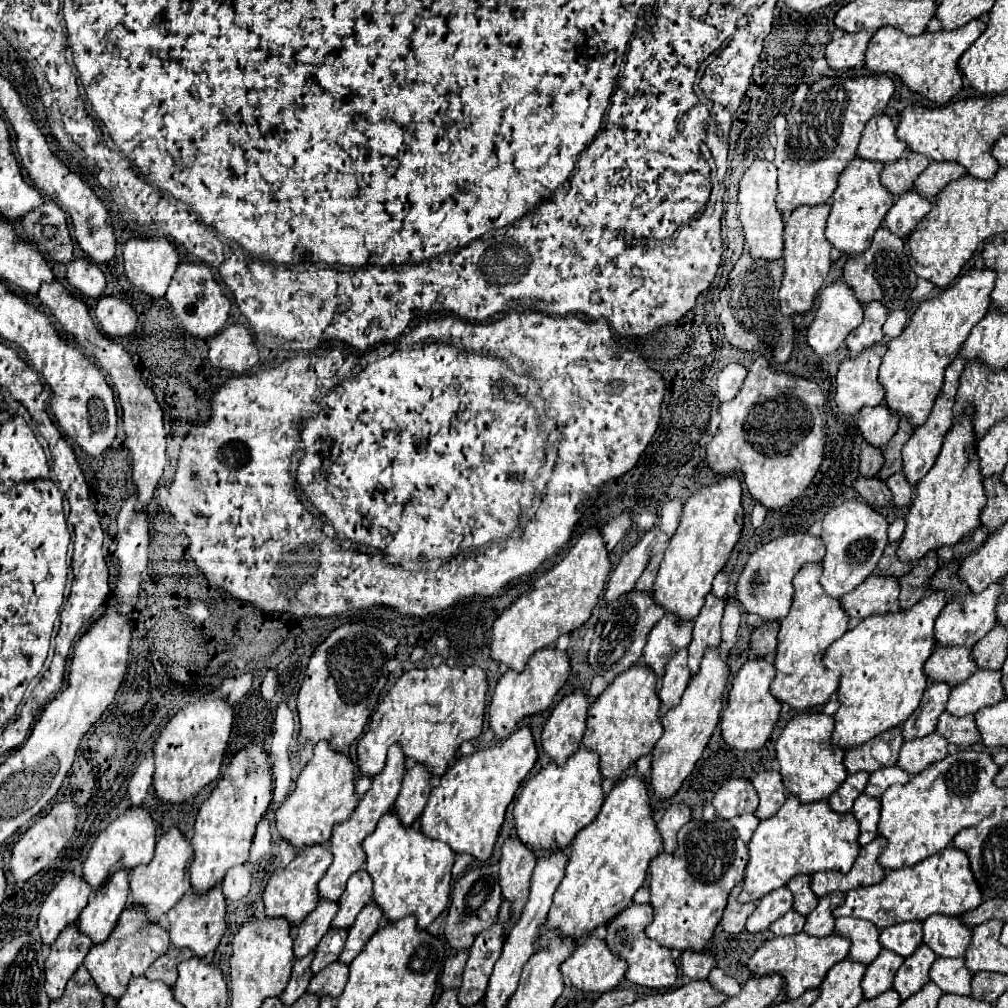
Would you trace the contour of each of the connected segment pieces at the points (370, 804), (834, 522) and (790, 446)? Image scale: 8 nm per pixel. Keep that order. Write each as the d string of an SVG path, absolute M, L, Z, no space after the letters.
M391 746L389 754L387 754L387 766L383 768L381 774L375 776L371 788L367 790L367 794L359 800L357 808L353 810L351 818L347 822L341 822L339 826L335 826L333 830L333 836L331 836L331 854L333 854L333 862L327 870L327 874L319 880L317 884L317 890L319 890L319 896L321 898L327 898L327 900L333 900L337 902L345 890L345 882L349 880L349 876L355 874L355 870L359 870L365 862L363 858L363 848L361 848L361 842L375 830L379 818L393 808L395 804L395 798L399 796L399 790L401 790L401 778L403 778L403 772L405 772L405 758L403 758L403 752L399 750L399 746Z
M847 500L831 508L823 518L821 540L827 548L823 558L823 574L819 584L825 594L841 600L847 592L855 590L867 576L873 574L885 546L887 546L887 522L881 514L871 510L861 500Z
M757 358L743 382L743 388L731 402L723 402L719 408L721 424L711 444L707 446L707 464L715 474L739 474L749 490L749 496L755 504L763 504L767 510L775 512L799 498L805 488L811 484L821 460L825 446L825 394L823 390L803 378L795 378L771 368L767 358Z

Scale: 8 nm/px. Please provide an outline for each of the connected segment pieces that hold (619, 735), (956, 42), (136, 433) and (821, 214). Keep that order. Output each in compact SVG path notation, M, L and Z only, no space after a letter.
M633 666L625 670L607 690L593 702L587 714L587 730L581 744L599 754L601 774L605 780L621 776L641 756L647 756L655 742L661 738L663 726L659 720L659 696L657 678L645 666Z
M981 20L969 22L953 32L939 30L933 34L925 32L921 36L907 36L891 26L885 26L879 28L869 40L869 46L865 50L865 66L873 74L897 76L911 92L917 92L923 98L943 106L961 90L963 76L957 68L957 58L975 42L975 38L979 38L983 30L985 24Z
M53 280L51 284L43 282L37 296L39 296L41 304L51 310L51 314L57 318L57 322L63 326L63 330L75 338L75 342L83 348L83 352L93 352L91 360L109 374L111 384L117 392L121 410L123 410L123 428L125 428L127 446L129 446L131 458L133 458L133 482L137 486L139 506L147 506L157 488L159 478L163 476L163 468L165 468L165 460L167 460L165 458L165 436L167 434L163 428L163 412L155 400L153 390L141 380L141 376L139 376L129 352L123 348L123 344L113 342L111 338L103 336L97 330L97 326L93 324L85 302L71 296L61 282L57 282L57 280Z
M799 206L795 208L785 222L785 234L783 234L783 286L779 290L779 302L781 312L785 316L793 314L805 314L813 308L815 296L819 288L823 286L829 270L831 270L831 244L825 238L825 224L829 216L829 206Z

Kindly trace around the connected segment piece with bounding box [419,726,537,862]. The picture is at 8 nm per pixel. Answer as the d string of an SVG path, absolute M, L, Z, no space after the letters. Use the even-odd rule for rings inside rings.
M527 726L517 728L507 740L495 744L493 748L463 756L441 776L439 786L431 790L429 802L419 816L419 830L427 834L427 838L449 844L457 854L469 854L479 862L489 860L499 828L505 820L505 810L519 784L531 772L535 760L537 750Z

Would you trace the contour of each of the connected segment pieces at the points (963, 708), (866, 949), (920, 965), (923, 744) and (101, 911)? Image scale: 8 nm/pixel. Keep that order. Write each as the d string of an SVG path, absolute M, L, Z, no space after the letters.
M977 670L971 678L967 678L967 682L951 690L945 710L953 716L969 716L1001 700L1003 700L1003 686L999 672Z
M837 918L835 932L851 940L849 958L853 962L869 964L877 958L881 946L879 946L879 930L873 926L873 922L861 918Z
M919 946L915 954L911 954L895 974L893 990L901 1000L907 1000L911 994L919 992L923 984L929 982L929 968L935 962L935 954L927 950L927 946Z
M933 732L925 738L905 742L901 746L897 766L909 774L919 774L929 764L933 764L945 756L947 756L947 742L943 742L943 738L939 738L939 734Z
M123 870L115 872L81 912L77 928L93 944L105 942L117 926L119 914L127 906L127 882L129 874L123 874Z

